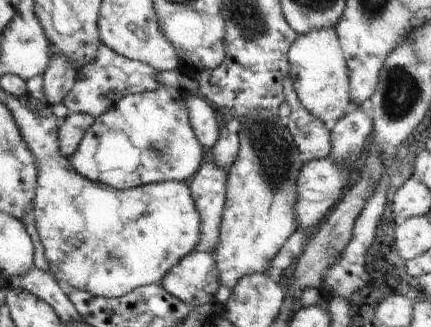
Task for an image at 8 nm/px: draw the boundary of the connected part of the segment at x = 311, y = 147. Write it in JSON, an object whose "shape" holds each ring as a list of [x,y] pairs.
{"shape":[[[289,75],[286,77],[284,86],[284,101],[292,108],[287,118],[285,128],[291,134],[300,155],[307,160],[320,160],[331,155],[332,144],[329,127],[323,124],[319,118],[309,114],[305,106],[297,102],[293,84]]]}

